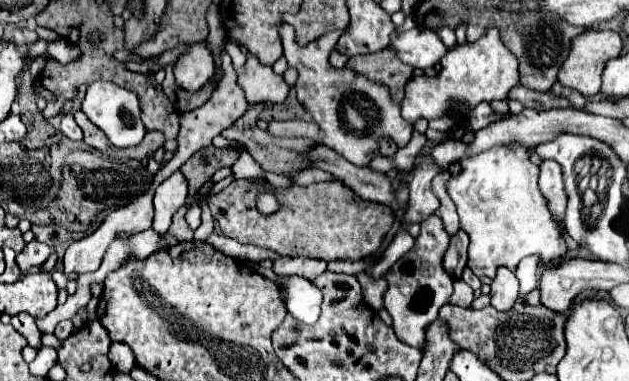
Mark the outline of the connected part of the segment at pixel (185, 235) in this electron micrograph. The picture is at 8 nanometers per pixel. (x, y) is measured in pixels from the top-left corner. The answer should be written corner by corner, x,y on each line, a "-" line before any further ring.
186,206
184,208
180,208
176,214
174,214
174,218
172,218
172,226
170,226
170,232
182,242
182,240
192,240
192,230
190,230
190,226
186,224

